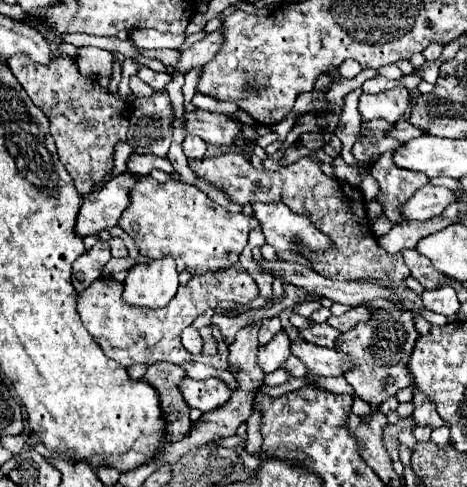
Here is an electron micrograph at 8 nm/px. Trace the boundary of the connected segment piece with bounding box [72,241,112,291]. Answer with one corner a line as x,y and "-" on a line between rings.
98,241
90,251
86,251
78,261
74,261
72,283
76,291
84,291
92,281
102,275
102,267
110,259
110,245
106,241

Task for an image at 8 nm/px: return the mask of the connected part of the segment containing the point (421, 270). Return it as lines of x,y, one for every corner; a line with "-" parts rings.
416,249
402,251
402,257
404,257
412,277
418,279
424,287
436,289
438,285
446,285
446,275
440,275
440,271
436,271
432,267
432,263
428,263
428,259
424,259
424,255
420,255

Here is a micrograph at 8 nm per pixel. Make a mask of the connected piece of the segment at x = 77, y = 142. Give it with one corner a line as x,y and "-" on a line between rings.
56,53
46,65
34,63
26,55
14,55
8,59
8,67
32,103
48,117
60,161
74,179
78,193
88,195
92,187
98,185
112,169
114,145
126,139
130,115
128,107
124,107
126,103
116,95
108,95
108,91
102,89
96,79
80,75
76,59
60,53

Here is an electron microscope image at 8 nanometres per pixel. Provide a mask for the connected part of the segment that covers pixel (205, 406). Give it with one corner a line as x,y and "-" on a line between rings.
186,377
180,383
180,391
188,407
196,407
202,413
214,411
230,399
230,387
222,379
216,379
216,377
208,377
204,381

